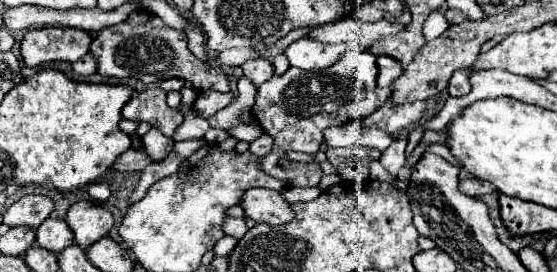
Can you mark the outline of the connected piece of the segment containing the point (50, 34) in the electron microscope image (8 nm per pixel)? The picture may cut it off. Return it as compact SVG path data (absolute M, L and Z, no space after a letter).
M69 26L33 28L21 40L21 56L29 68L47 62L77 62L89 52L91 40L89 32Z

